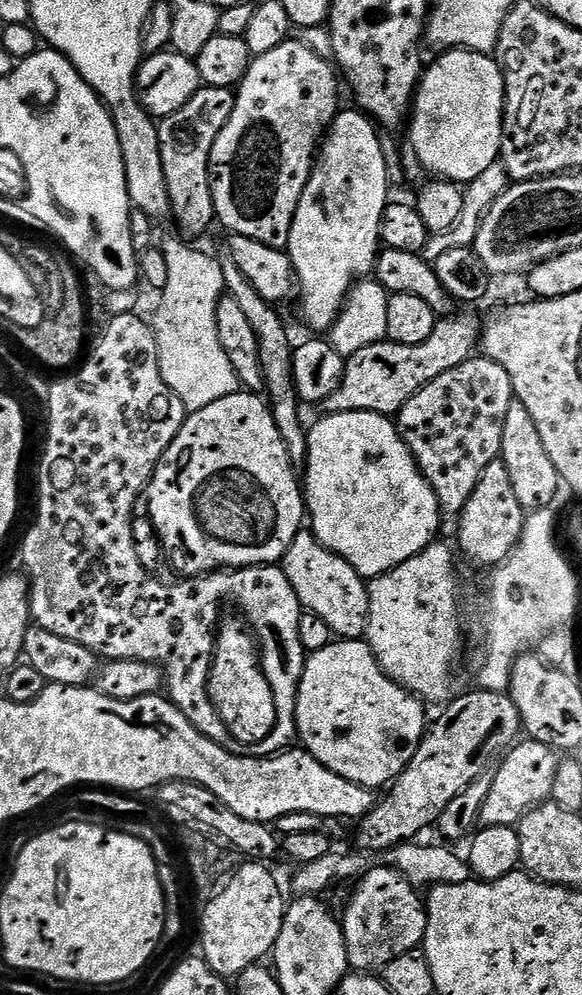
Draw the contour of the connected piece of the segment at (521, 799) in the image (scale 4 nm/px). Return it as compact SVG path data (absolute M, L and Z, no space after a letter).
M524 738L513 744L491 773L492 785L490 794L486 794L486 802L482 802L480 824L484 826L501 824L507 828L519 824L520 819L528 811L545 803L551 797L554 790L554 774L559 765L557 749L542 742Z

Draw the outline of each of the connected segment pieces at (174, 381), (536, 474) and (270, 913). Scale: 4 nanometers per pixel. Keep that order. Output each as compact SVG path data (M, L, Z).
M179 235L168 236L158 244L161 254L166 258L166 286L159 293L160 305L156 308L154 331L158 342L158 362L162 370L162 378L178 398L182 398L185 409L189 413L210 406L210 402L218 402L218 398L226 398L237 391L236 370L222 348L218 338L218 302L225 295L224 265L218 259L191 248Z
M513 399L510 410L506 414L506 426L502 426L502 446L500 459L504 461L506 471L510 474L510 486L514 486L514 494L518 502L526 510L551 509L556 495L562 489L562 481L558 470L554 470L554 462L542 447L542 437L534 427L534 418L526 411L521 400Z
M244 862L236 871L227 877L228 885L218 898L207 901L203 905L204 913L200 916L200 944L204 947L202 958L216 972L217 976L225 978L239 977L240 973L248 968L259 965L260 960L269 955L273 946L278 942L278 934L282 934L284 909L286 899L276 876L271 872L269 865L264 862Z

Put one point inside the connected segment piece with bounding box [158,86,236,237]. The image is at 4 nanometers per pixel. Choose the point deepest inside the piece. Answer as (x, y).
(187, 136)

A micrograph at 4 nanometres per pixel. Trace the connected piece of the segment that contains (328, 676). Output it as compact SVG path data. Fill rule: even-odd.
M337 639L330 646L311 653L305 659L304 673L296 703L296 730L303 751L322 762L326 770L373 790L391 785L414 758L426 731L425 701L397 684L383 668L367 639Z

